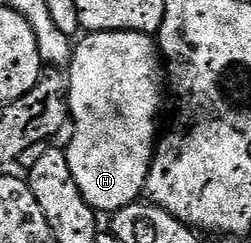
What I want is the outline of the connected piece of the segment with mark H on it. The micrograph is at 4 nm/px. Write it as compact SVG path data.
M94 31L86 33L72 47L67 77L71 130L73 126L73 139L67 145L71 176L75 176L79 192L83 192L84 199L93 210L101 214L112 214L132 205L145 188L149 165L153 162L153 151L159 141L157 113L161 110L163 59L156 41L148 34Z

